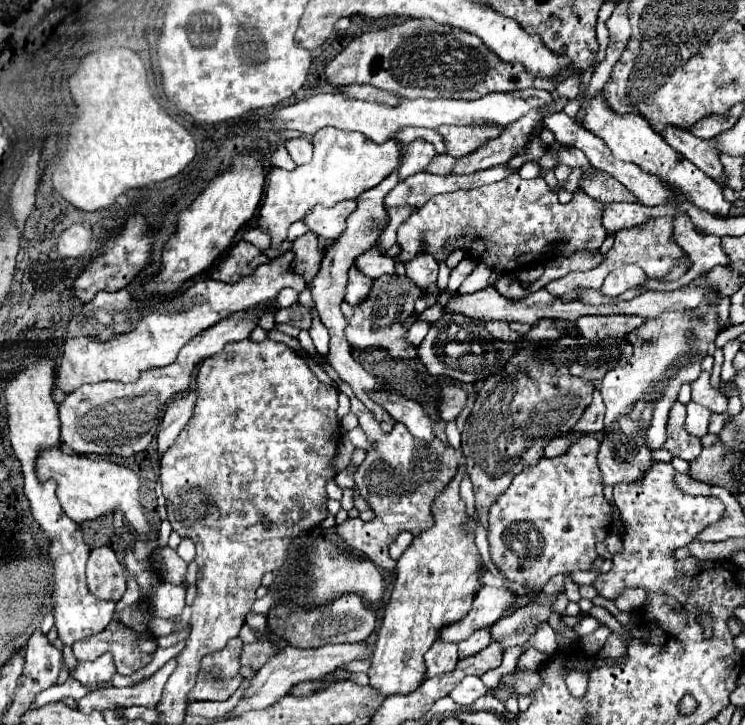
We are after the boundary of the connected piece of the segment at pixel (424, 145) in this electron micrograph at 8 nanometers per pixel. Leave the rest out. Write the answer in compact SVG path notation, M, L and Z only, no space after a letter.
M415 139L405 147L403 165L399 167L399 179L407 179L419 171L425 171L431 159L437 155L435 147L425 139Z

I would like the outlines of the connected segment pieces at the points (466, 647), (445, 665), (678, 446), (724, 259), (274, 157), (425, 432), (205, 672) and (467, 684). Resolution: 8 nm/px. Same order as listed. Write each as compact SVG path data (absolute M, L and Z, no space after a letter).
M477 629L469 639L463 643L463 657L469 657L471 653L479 653L483 647L491 643L491 629Z
M435 641L431 649L425 653L425 667L427 679L449 673L457 665L457 645Z
M677 401L669 413L667 441L663 443L663 449L667 449L671 455L677 455L685 461L693 461L701 453L701 441L699 437L689 435L683 429L683 423L685 423L685 405Z
M675 215L675 227L673 227L675 243L687 253L691 259L691 269L687 275L683 275L676 282L661 283L659 281L647 281L641 287L647 291L674 291L693 281L703 271L713 269L715 265L727 265L729 257L721 249L721 239L717 235L699 235L687 215Z
M277 145L277 147L275 147L275 151L271 153L271 163L273 163L275 167L287 169L287 171L293 171L293 169L295 169L295 163L291 161L291 157L289 157L289 153L287 153L287 149L285 149L283 145Z
M375 391L375 393L371 393L371 399L377 405L381 405L395 421L405 423L405 427L409 429L409 433L415 439L421 439L427 443L435 439L435 433L431 427L433 421L417 401L411 401L403 395L395 395L395 393L387 393L387 391Z
M231 639L225 649L215 651L201 661L201 671L195 683L195 689L189 693L191 701L225 701L227 699L227 683L231 679L239 679L239 653L241 639Z
M465 677L453 691L451 691L451 699L459 705L471 705L473 701L477 701L479 697L483 697L487 693L487 687L483 685L483 681L479 677Z

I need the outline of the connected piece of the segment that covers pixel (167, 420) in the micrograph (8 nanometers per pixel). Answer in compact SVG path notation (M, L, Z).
M193 391L175 397L167 405L167 411L163 415L163 421L161 421L161 427L157 433L157 437L159 437L159 459L175 443L175 437L181 433L183 425L187 425L187 421L191 419L193 407L195 407L195 393Z

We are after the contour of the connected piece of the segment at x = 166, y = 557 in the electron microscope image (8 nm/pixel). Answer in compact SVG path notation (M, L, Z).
M161 547L161 557L167 565L167 575L165 575L165 581L169 583L175 583L175 585L183 585L183 577L185 577L185 571L187 571L187 563L177 555L175 549L171 547Z

